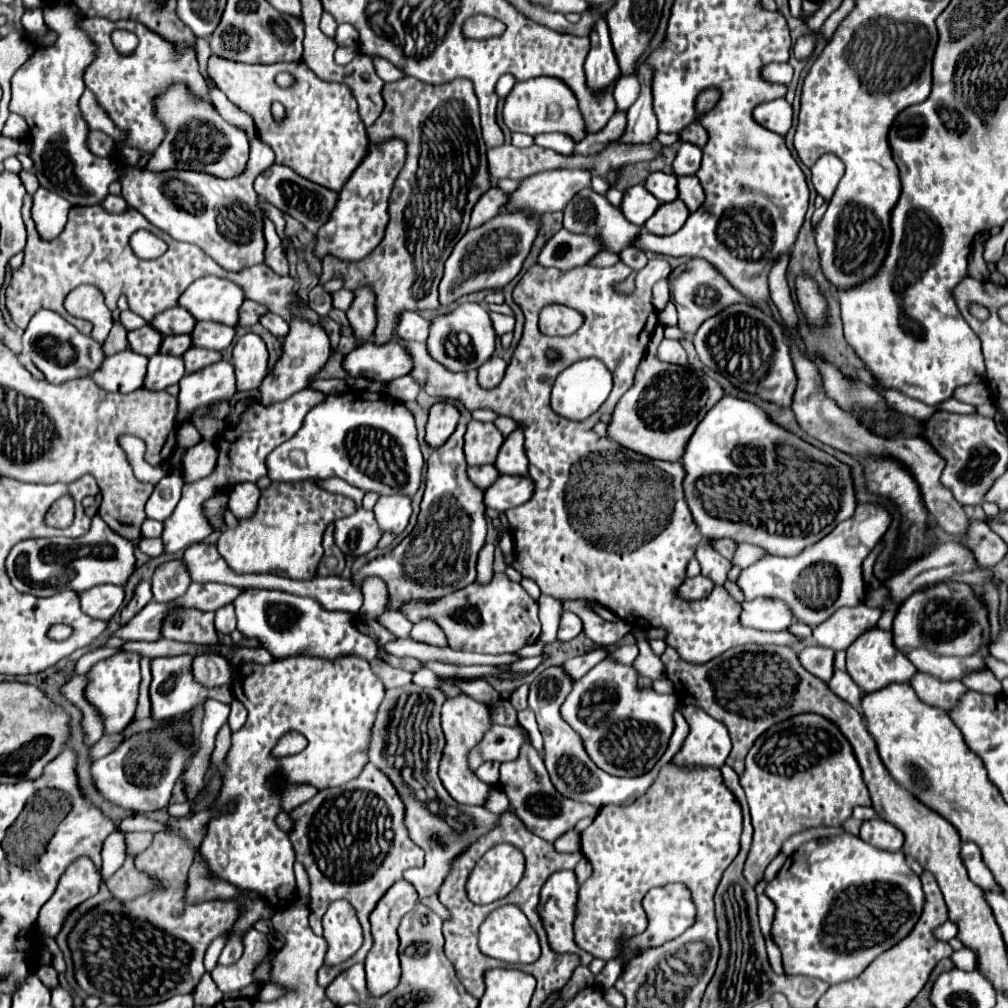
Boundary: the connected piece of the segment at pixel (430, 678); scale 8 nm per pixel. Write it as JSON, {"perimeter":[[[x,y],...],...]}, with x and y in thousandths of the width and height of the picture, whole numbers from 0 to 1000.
{"perimeter":[[[416,664],[410,670],[410,678],[416,682],[434,682],[434,670],[426,664]]]}

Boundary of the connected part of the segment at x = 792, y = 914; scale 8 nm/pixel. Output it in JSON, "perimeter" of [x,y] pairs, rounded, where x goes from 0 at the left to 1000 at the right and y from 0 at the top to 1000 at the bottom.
{"perimeter":[[[844,826],[797,836],[785,850],[781,850],[771,870],[761,876],[759,888],[769,896],[765,928],[775,941],[779,965],[809,969],[822,977],[850,971],[870,947],[884,941],[906,924],[918,898],[914,872],[902,862],[894,844],[882,846],[868,842]]]}

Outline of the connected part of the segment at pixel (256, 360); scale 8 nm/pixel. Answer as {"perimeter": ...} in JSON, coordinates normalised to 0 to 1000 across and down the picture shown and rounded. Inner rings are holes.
{"perimeter":[[[243,330],[233,338],[231,362],[235,374],[235,388],[251,388],[265,372],[265,344],[253,330]]]}

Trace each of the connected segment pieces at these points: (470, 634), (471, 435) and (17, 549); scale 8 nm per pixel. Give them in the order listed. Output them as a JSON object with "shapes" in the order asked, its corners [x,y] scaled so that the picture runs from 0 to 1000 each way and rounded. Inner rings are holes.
{"shapes":[[[[491,568],[485,578],[467,578],[438,594],[412,594],[406,596],[398,608],[416,618],[428,614],[441,628],[445,642],[451,646],[467,648],[513,648],[523,638],[529,638],[537,630],[537,618],[533,612],[533,596],[501,568]]],[[[465,418],[461,430],[461,457],[469,461],[489,461],[499,439],[499,432],[489,420]]],[[[98,509],[92,513],[90,525],[76,533],[47,533],[47,535],[27,535],[17,539],[7,553],[7,568],[11,578],[21,588],[31,588],[37,592],[51,592],[64,584],[82,588],[94,580],[112,578],[124,580],[134,563],[132,539],[106,523]]]]}

